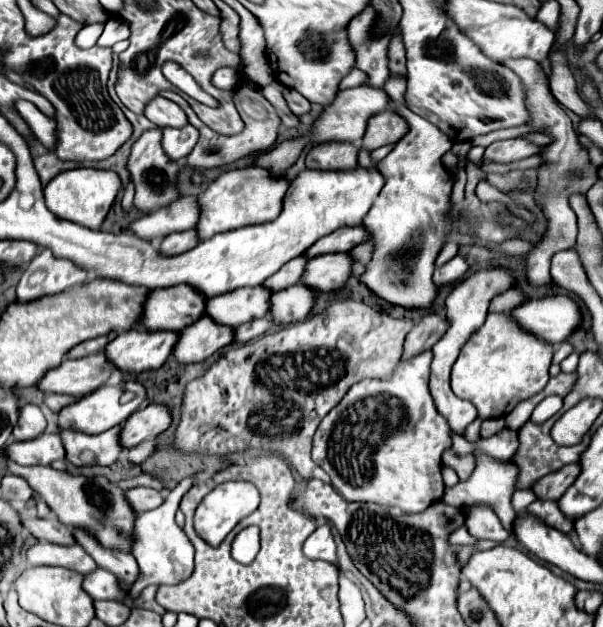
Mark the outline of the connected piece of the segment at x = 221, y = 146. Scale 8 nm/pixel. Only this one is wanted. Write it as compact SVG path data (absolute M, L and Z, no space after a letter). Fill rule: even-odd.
M242 79L238 89L238 93L234 95L234 103L236 103L236 109L244 121L244 131L238 133L238 135L232 135L232 137L226 137L226 135L218 135L214 133L210 127L206 127L198 117L196 113L192 111L192 107L178 95L178 93L172 93L172 91L160 91L162 97L178 103L188 121L200 131L200 141L196 143L196 147L184 157L184 165L188 167L196 167L196 169L214 169L214 167L222 167L222 165L230 165L238 159L244 159L248 155L254 155L254 153L264 153L266 149L272 149L274 143L276 143L276 137L278 137L278 127L280 127L280 117L276 113L276 109L262 97L262 93L258 91L258 85L248 81L248 79Z

